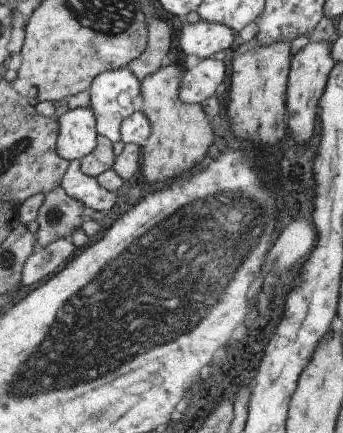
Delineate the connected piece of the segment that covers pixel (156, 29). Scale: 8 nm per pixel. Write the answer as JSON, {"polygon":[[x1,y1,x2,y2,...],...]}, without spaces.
{"polygon":[[147,17,150,25,147,29,147,40,144,51,128,62,131,74,140,82,168,64,169,42,171,31,161,20]]}

